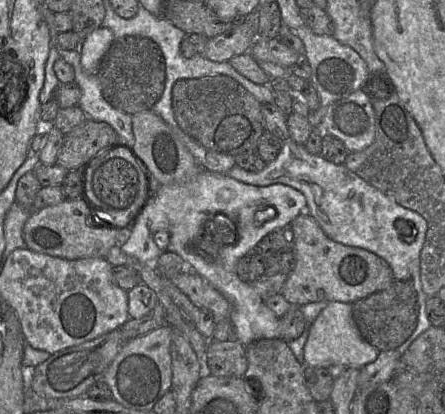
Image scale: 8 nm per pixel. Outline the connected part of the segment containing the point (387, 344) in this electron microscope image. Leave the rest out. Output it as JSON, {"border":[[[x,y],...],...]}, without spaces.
{"border":[[[394,279],[386,289],[352,304],[353,320],[361,337],[379,351],[398,349],[415,331],[418,315],[417,293],[409,281]]]}

